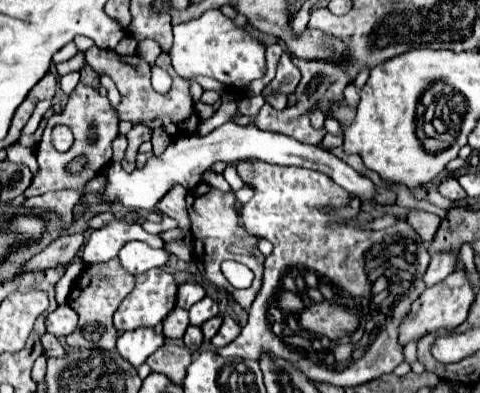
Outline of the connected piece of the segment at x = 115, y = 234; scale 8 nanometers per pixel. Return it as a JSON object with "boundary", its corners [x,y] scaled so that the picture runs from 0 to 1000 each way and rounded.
{"boundary":[[[235,562],[223,578],[198,583],[173,628],[173,659],[181,669],[219,669],[240,659],[252,628],[269,613],[302,613],[315,628],[340,628],[340,608],[331,598],[310,598],[290,567],[256,567]]]}

